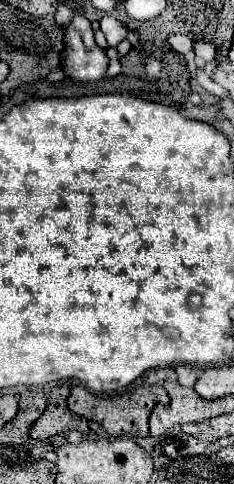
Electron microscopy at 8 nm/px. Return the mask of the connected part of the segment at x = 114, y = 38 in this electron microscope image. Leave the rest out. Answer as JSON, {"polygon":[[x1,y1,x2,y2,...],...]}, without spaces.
{"polygon":[[113,16,101,18,101,32,105,34,109,46,117,46,121,40,127,38,127,28,119,20,115,20]]}

